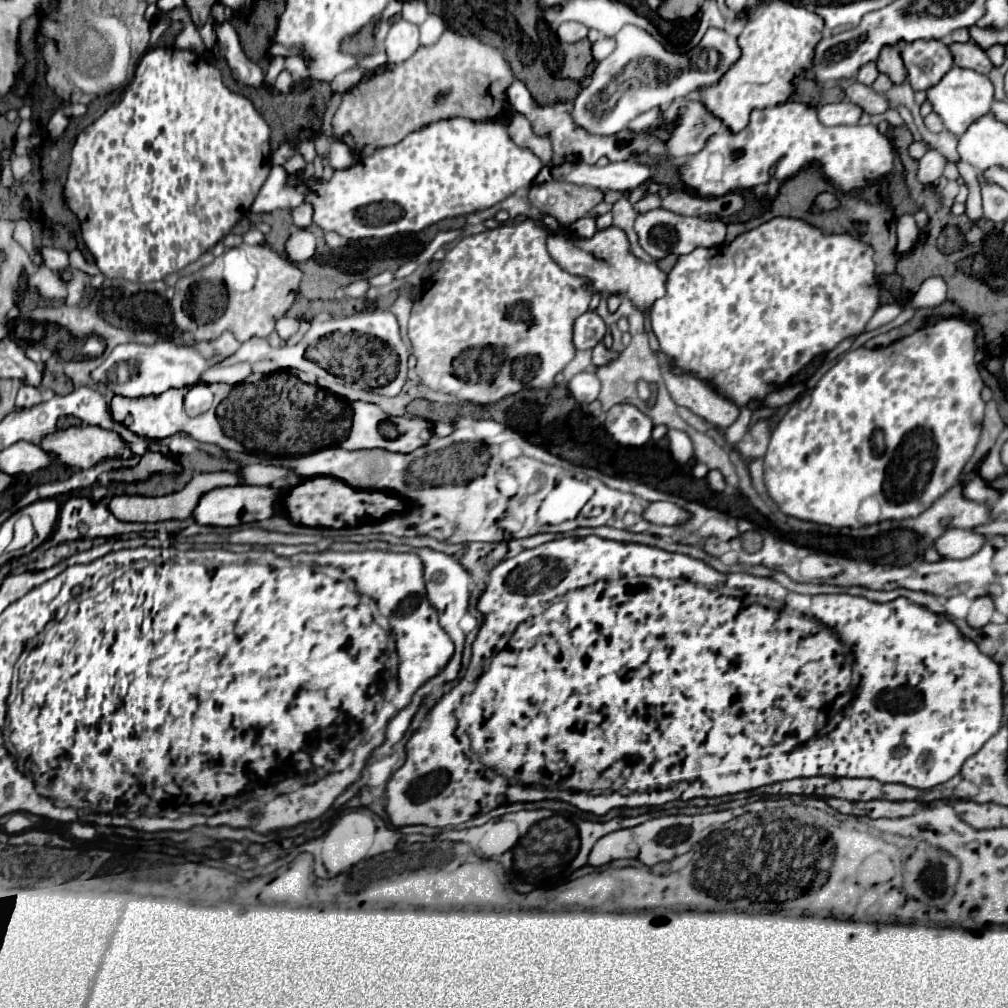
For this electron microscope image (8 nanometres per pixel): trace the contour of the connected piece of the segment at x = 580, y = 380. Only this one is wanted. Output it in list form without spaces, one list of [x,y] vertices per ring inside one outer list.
[[[580,372],[566,386],[570,388],[572,396],[580,404],[594,402],[598,398],[598,392],[600,392],[600,384],[598,384],[598,378],[594,376],[594,372]]]

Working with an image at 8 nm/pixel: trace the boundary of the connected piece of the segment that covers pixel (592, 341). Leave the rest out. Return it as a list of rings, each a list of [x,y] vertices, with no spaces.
[[[594,310],[584,312],[574,322],[574,346],[576,346],[576,350],[594,348],[596,344],[602,342],[604,334],[606,334],[606,324]]]

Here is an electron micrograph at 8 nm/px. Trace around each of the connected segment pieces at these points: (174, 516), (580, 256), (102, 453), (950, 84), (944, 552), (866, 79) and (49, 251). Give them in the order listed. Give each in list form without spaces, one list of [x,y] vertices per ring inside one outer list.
[[[210,472],[210,474],[194,474],[192,480],[178,492],[166,496],[112,496],[108,510],[122,522],[162,522],[162,520],[186,520],[192,516],[194,504],[198,504],[198,496],[202,492],[220,488],[220,486],[234,486],[238,484],[238,476],[234,472]]]
[[[610,226],[606,230],[596,230],[592,238],[580,238],[572,232],[560,232],[560,234],[550,232],[546,238],[546,248],[562,270],[574,276],[584,276],[590,282],[592,292],[602,296],[614,296],[614,294],[624,296],[640,312],[650,310],[652,304],[666,294],[668,274],[662,272],[656,266],[656,262],[644,262],[636,258],[630,250],[630,242],[624,230],[616,226]]]
[[[70,426],[66,430],[56,430],[52,434],[46,434],[38,446],[44,452],[52,454],[56,462],[72,466],[72,468],[90,468],[96,462],[102,462],[106,458],[114,458],[114,456],[130,458],[132,456],[128,444],[116,432],[110,432],[98,426]]]
[[[950,68],[942,80],[934,86],[930,86],[926,90],[928,102],[932,104],[932,110],[942,118],[944,128],[956,136],[962,136],[970,124],[974,124],[976,120],[980,120],[982,116],[986,116],[990,112],[990,106],[994,102],[994,88],[988,76],[978,74],[974,70],[966,70],[966,68]]]
[[[950,528],[946,530],[942,536],[936,538],[934,548],[942,558],[968,558],[974,552],[978,552],[978,548],[982,546],[984,536],[972,532],[972,530],[958,530],[958,528]]]
[[[870,62],[870,64],[864,64],[864,66],[858,70],[858,74],[856,74],[856,80],[858,80],[860,84],[866,84],[866,86],[870,86],[870,84],[876,80],[876,76],[878,76],[876,64],[874,64],[874,62]]]
[[[38,248],[38,254],[42,256],[42,264],[50,268],[52,272],[60,272],[68,268],[68,252],[58,248]]]

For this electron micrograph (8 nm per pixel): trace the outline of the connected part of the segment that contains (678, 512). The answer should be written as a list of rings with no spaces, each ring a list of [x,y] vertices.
[[[650,502],[644,508],[644,520],[652,522],[652,524],[666,524],[666,526],[674,526],[678,522],[686,522],[690,518],[690,514],[686,510],[682,510],[680,506],[672,504],[672,502]]]

